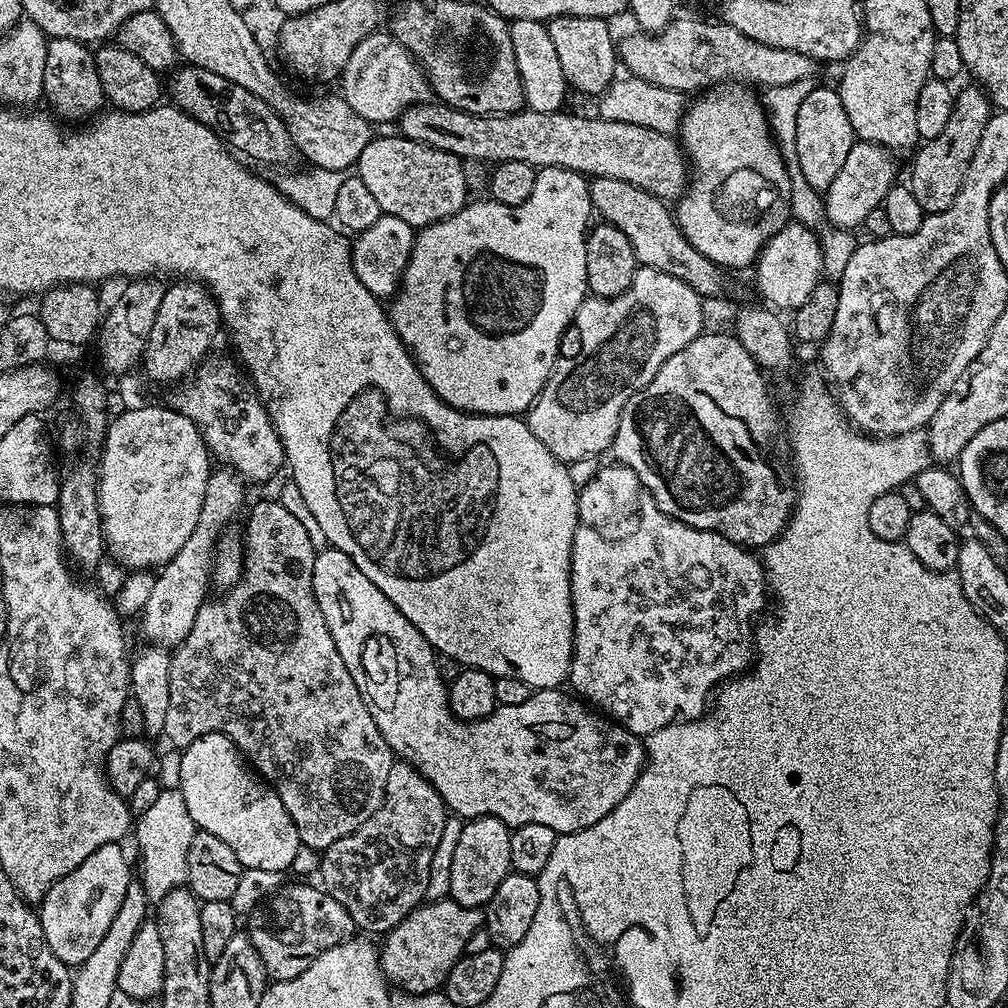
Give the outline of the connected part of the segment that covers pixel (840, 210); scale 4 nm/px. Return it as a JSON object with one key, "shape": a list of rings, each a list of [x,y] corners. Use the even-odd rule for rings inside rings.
{"shape":[[[857,140],[850,146],[850,154],[846,154],[846,163],[834,182],[830,182],[827,192],[823,193],[824,209],[827,219],[839,229],[856,230],[863,225],[870,210],[883,205],[886,194],[897,183],[896,160],[891,151],[880,144],[871,144],[865,140]]]}

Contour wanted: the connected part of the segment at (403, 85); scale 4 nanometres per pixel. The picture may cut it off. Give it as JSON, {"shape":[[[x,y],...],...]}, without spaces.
{"shape":[[[388,30],[371,32],[366,38],[362,38],[362,40],[358,42],[358,46],[354,46],[354,50],[346,62],[344,71],[339,77],[338,85],[339,84],[341,88],[339,88],[339,91],[342,93],[344,101],[346,101],[359,116],[366,118],[376,126],[386,123],[387,120],[395,121],[407,108],[412,107],[414,104],[425,103],[430,96],[428,77],[425,76],[413,56],[392,37],[391,31]]]}

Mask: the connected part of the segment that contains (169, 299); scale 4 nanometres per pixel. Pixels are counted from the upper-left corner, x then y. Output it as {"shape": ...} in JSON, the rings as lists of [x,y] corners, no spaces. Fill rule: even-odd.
{"shape":[[[191,278],[175,282],[165,287],[162,306],[158,306],[158,318],[154,318],[142,357],[142,369],[156,384],[172,384],[191,377],[197,364],[209,355],[208,347],[215,342],[216,335],[222,332],[220,306],[211,291]]]}

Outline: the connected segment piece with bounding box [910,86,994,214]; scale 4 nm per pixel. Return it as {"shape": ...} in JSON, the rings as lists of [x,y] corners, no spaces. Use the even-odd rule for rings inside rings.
{"shape":[[[971,87],[955,93],[952,117],[950,122],[946,122],[946,126],[942,126],[942,134],[938,134],[933,140],[923,141],[915,149],[917,152],[912,160],[910,187],[913,198],[926,214],[946,210],[952,205],[954,198],[958,198],[958,190],[962,190],[962,178],[966,178],[966,170],[970,166],[970,158],[974,158],[974,150],[982,138],[982,130],[986,130],[986,122],[993,114],[993,105],[983,88]]]}

